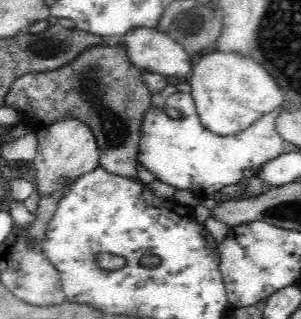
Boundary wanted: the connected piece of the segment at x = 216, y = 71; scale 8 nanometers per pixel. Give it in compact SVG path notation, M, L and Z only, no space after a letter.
M216 49L194 65L190 77L190 95L202 127L218 137L242 135L242 131L248 131L258 119L270 115L270 111L284 101L284 91L260 63L240 53L222 53Z

